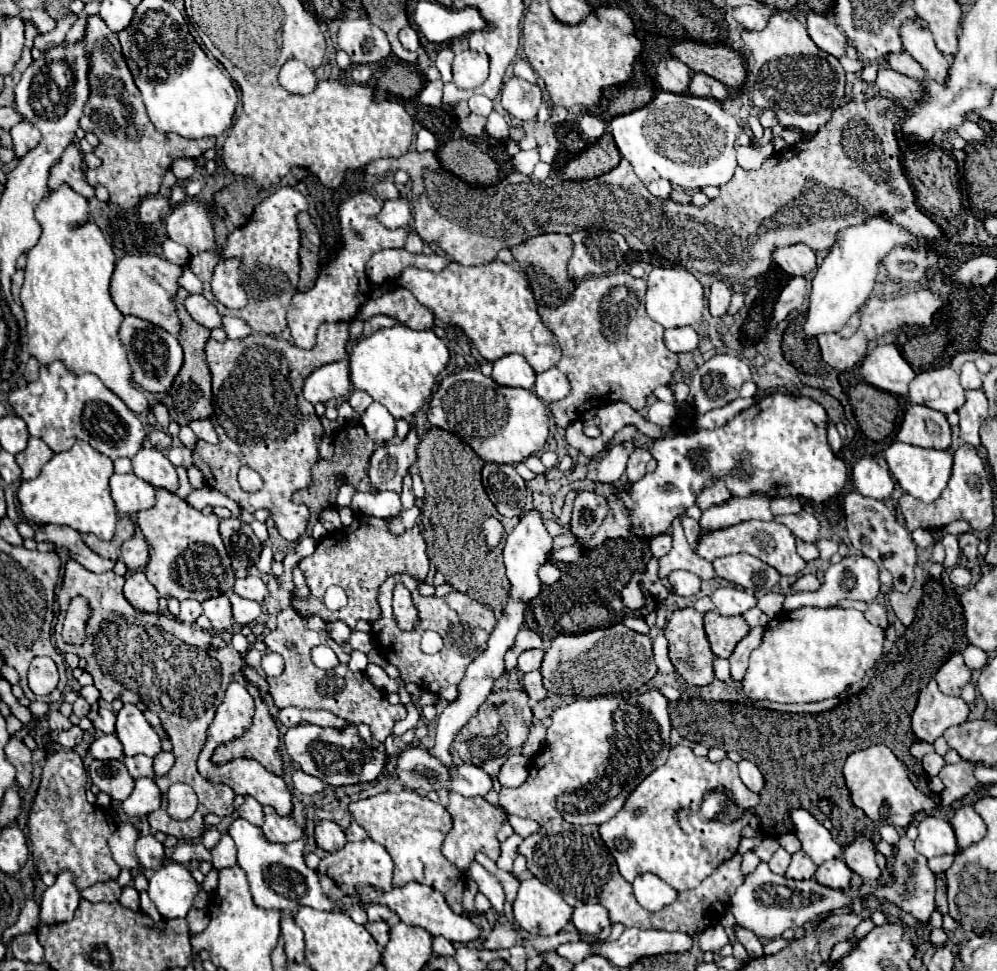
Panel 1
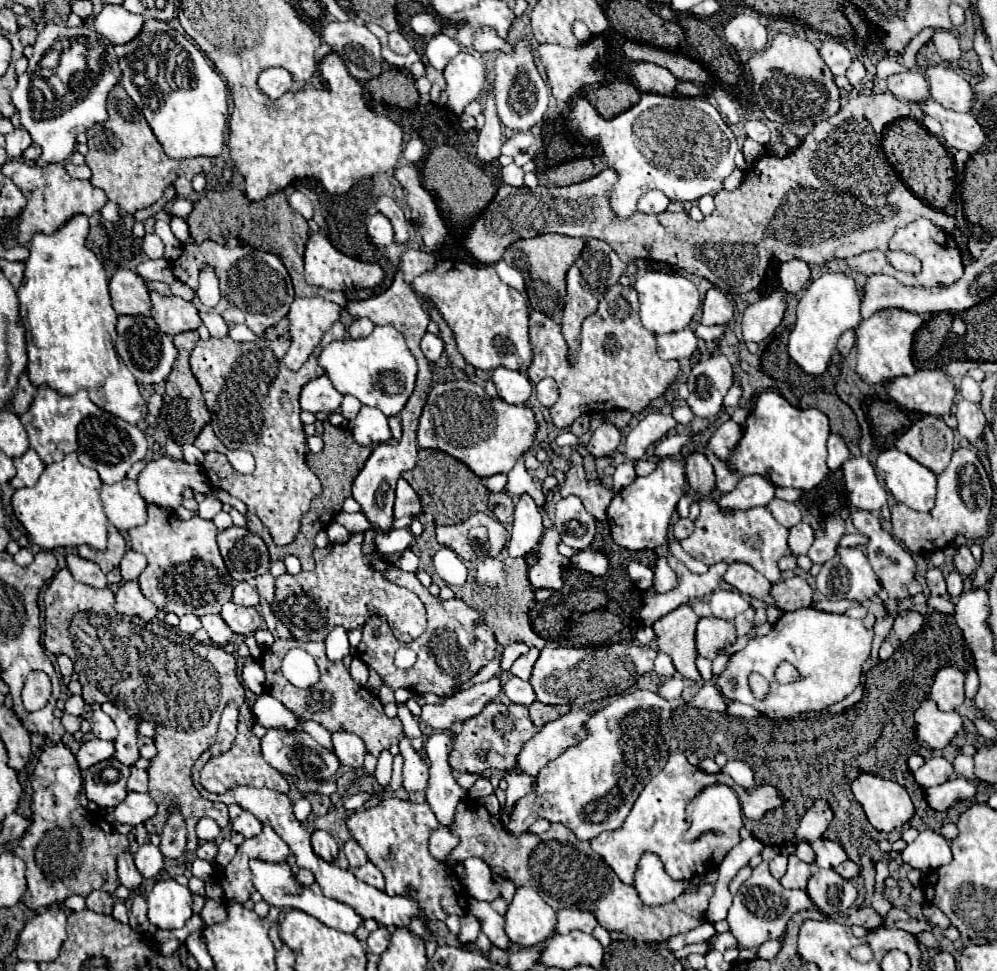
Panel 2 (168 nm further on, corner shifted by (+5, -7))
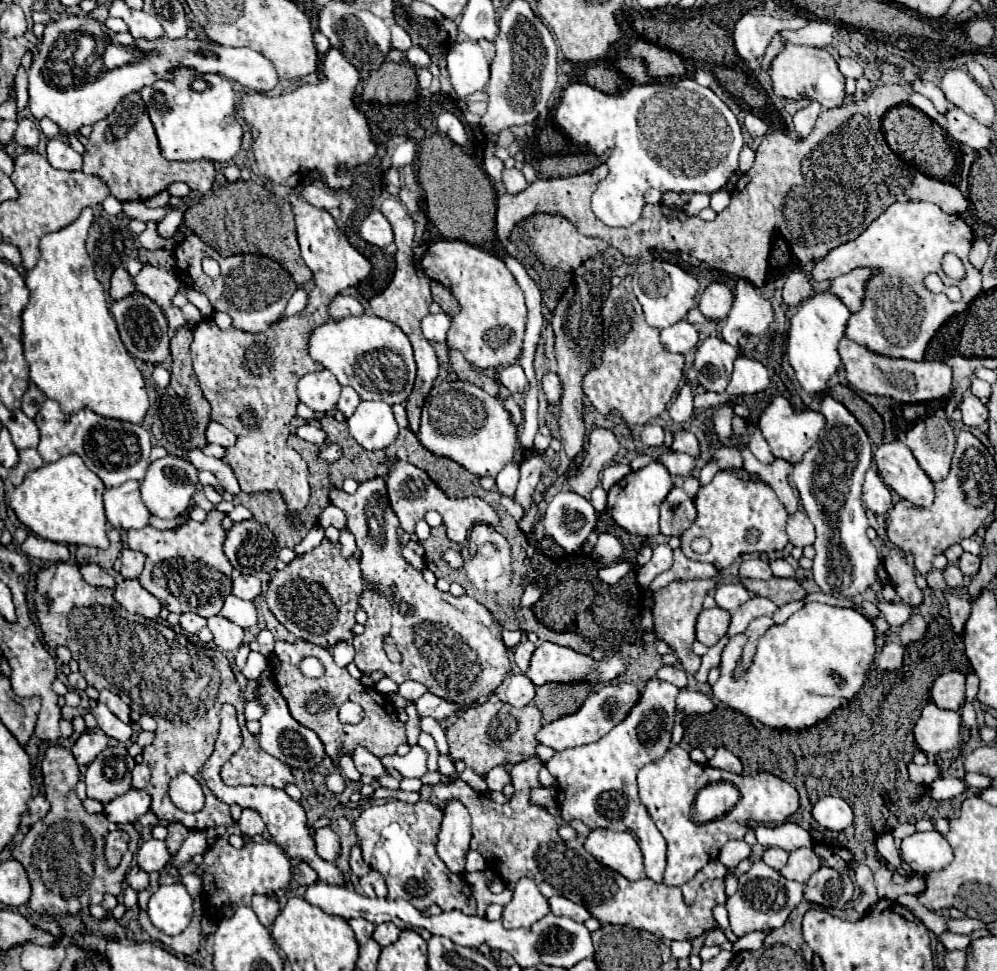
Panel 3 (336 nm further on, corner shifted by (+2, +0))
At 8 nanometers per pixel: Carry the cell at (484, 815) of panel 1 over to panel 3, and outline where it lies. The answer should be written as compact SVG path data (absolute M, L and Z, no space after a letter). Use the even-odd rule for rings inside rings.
M537 755L514 765L510 775L515 793L505 804L495 803L487 795L473 791L461 779L453 783L423 785L419 793L423 801L435 803L435 805L441 803L441 809L445 807L447 801L453 801L453 799L459 799L467 807L471 815L471 829L473 829L471 849L479 851L485 857L487 867L493 873L497 873L507 883L509 889L513 889L521 877L529 877L539 885L545 897L553 897L553 895L567 897L573 903L585 905L589 913L597 917L601 923L645 929L665 941L673 941L673 939L691 941L707 933L709 929L717 927L711 915L711 909L715 905L723 905L727 899L725 885L721 879L705 881L701 889L697 891L697 901L689 907L685 905L679 887L667 887L663 883L649 881L647 877L639 881L627 881L617 871L607 869L601 863L597 863L583 847L591 831L583 823L579 821L571 823L579 833L575 841L565 843L563 839L559 839L557 829L563 825L563 819L559 815L551 815L541 805L533 805L529 800L531 789L541 787L539 769L543 765L545 763ZM575 857L577 857L577 863L575 863Z

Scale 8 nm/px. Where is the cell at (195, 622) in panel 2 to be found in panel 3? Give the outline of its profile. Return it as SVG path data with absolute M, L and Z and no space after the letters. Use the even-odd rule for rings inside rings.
M183 613L181 615L181 627L185 629L185 631L189 631L189 633L199 633L203 627L207 625L207 621L201 617L201 615L197 615L197 613Z

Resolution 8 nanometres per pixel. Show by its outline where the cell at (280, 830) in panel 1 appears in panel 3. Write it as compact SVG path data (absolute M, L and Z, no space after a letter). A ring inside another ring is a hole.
M219 837L211 847L207 847L203 857L205 861L197 865L193 873L201 877L207 905L213 909L221 909L225 905L251 905L253 895L277 893L279 889L287 889L291 883L289 859L285 857L283 849L275 845L271 839L265 843L251 841L243 849L235 849L227 839Z

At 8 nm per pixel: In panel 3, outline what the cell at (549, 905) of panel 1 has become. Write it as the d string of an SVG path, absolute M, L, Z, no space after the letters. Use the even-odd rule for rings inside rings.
M521 879L513 891L513 899L503 907L505 929L531 927L549 913L549 903L541 895L533 879Z

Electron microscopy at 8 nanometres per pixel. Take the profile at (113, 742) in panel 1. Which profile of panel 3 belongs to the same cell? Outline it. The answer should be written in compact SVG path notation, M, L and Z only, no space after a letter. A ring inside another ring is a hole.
M85 731L81 733L81 737L75 741L75 745L71 747L73 757L77 759L79 767L89 765L103 749L107 747L107 735L101 731Z

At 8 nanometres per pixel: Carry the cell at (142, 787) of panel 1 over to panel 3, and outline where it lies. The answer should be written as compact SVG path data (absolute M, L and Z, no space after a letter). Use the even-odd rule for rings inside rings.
M131 789L129 793L113 799L105 805L105 815L113 823L135 823L151 807L151 797L147 791Z

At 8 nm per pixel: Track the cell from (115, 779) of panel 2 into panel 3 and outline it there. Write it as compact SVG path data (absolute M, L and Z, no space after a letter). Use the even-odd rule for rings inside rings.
M123 743L107 747L85 773L87 797L101 801L103 805L131 789L131 769L135 761L129 757Z

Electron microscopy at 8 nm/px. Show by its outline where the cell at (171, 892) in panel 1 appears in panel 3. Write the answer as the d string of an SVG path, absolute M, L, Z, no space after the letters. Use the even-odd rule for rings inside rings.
M181 883L161 885L149 899L149 919L165 935L179 935L193 917L193 899Z

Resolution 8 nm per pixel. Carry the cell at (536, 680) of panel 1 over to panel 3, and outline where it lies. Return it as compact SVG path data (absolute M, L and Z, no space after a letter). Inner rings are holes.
M511 675L507 681L507 703L513 707L525 707L533 701L535 687L525 675Z

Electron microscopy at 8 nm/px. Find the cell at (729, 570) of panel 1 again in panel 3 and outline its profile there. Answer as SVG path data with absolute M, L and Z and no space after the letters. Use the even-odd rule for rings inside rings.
M747 557L745 561L741 561L739 573L741 577L751 577L751 579L771 579L773 577L769 563L759 557Z

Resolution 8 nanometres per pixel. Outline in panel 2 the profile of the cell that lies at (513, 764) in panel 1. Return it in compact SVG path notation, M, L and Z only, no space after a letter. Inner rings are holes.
M576 710L560 716L554 722L548 722L542 726L522 748L518 754L516 766L520 772L528 776L536 776L540 768L544 768L550 760L554 760L564 748L576 742L578 738L584 738L586 732L582 724L588 720L592 712L588 710Z

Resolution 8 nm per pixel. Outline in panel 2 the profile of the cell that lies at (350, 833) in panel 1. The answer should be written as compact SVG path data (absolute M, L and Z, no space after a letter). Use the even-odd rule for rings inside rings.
M350 838L350 840L344 844L344 852L346 852L346 858L348 858L350 866L362 866L362 864L368 862L366 852L362 850L362 846L360 846L354 838Z

